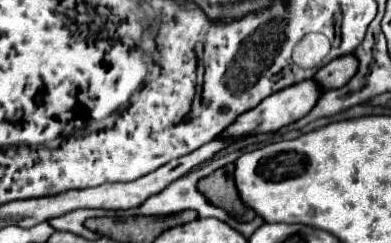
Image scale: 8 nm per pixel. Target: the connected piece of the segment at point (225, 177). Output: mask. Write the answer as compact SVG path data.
M233 163L217 169L209 177L201 179L197 187L213 205L223 207L237 221L253 221L257 217L257 213L241 201L239 191L233 181L233 175L229 171L233 171Z

